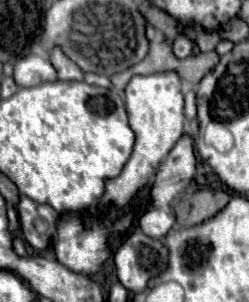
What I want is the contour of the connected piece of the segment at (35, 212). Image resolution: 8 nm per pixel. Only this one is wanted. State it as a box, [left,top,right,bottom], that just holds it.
[18,197,60,251]

